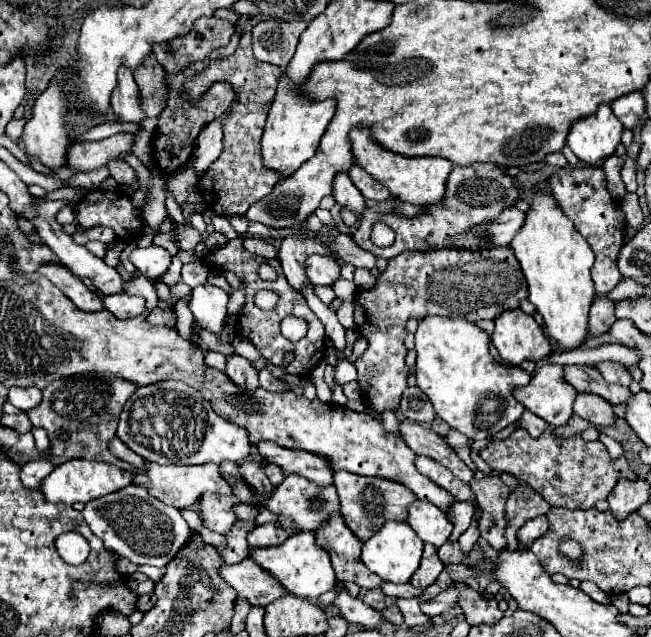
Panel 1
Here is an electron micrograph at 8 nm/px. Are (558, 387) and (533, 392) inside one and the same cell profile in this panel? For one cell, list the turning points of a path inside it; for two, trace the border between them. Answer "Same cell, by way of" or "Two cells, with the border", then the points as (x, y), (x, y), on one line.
Same cell, by way of (546, 389)

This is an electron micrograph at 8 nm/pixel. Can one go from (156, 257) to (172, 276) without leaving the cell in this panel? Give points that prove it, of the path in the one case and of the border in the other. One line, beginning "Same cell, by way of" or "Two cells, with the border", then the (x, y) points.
Two cells, with the border (161, 279), (161, 277), (168, 271), (168, 268), (170, 268), (170, 264), (173, 257)

